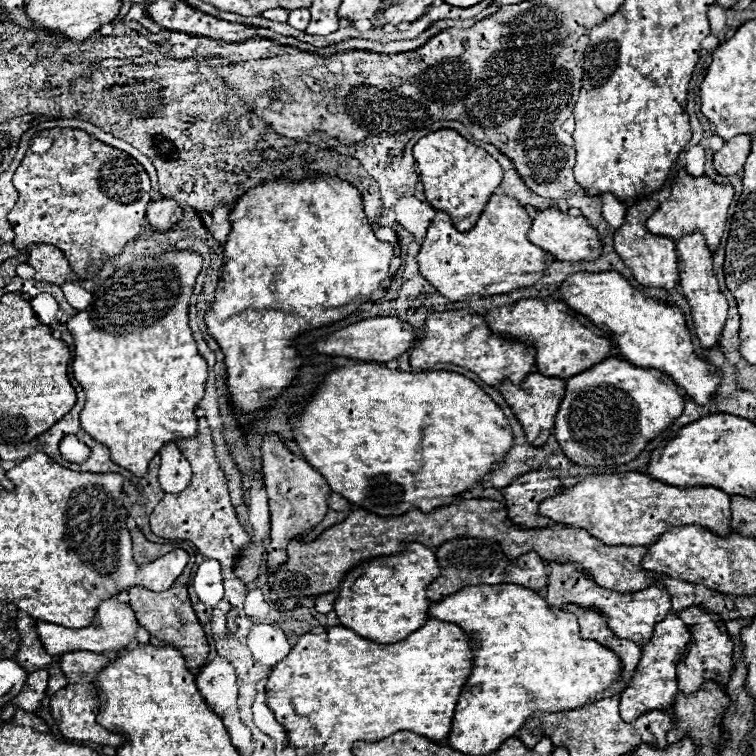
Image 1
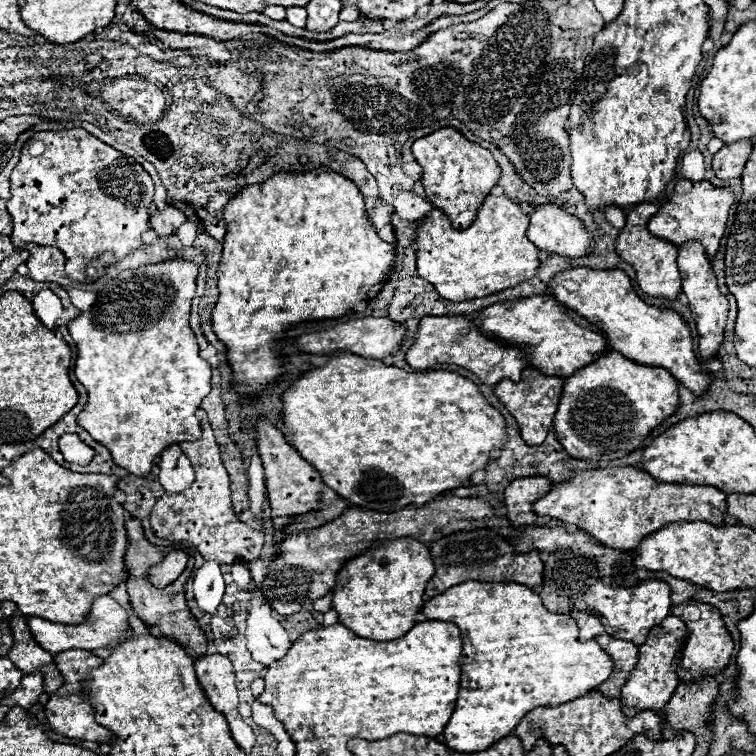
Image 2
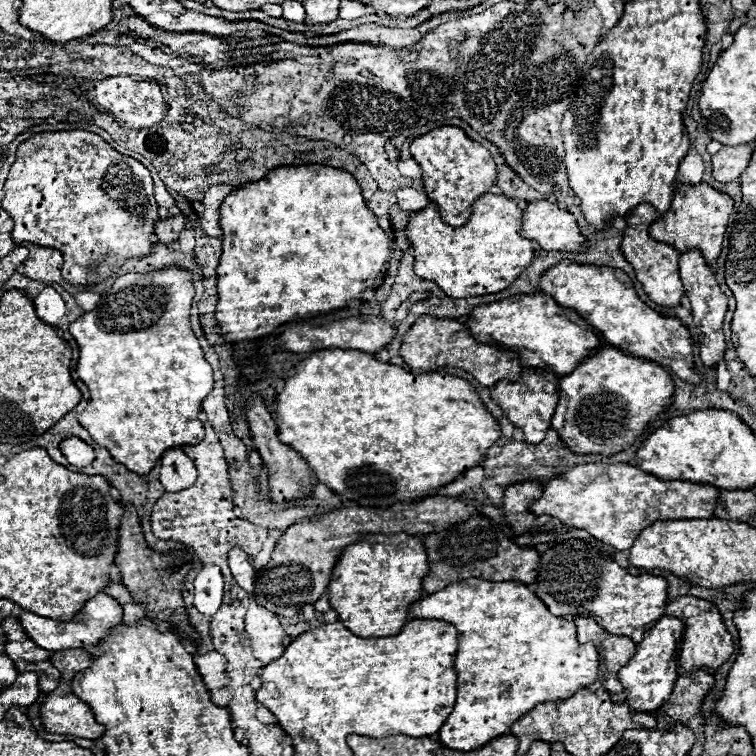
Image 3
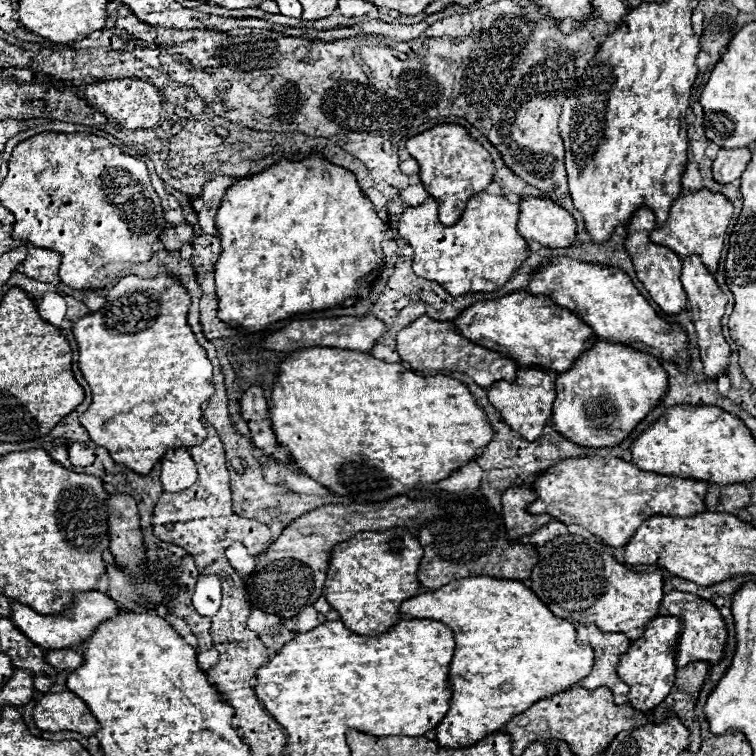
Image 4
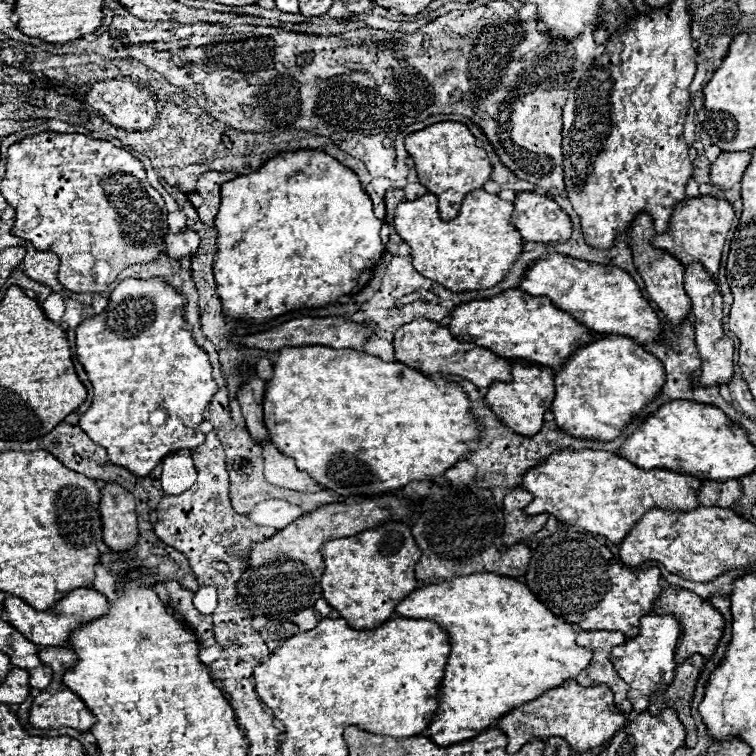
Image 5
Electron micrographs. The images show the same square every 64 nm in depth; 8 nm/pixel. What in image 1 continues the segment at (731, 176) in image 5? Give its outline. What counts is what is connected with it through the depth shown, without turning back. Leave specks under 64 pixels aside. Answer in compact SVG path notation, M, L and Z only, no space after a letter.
M736 136L724 142L722 150L714 154L714 168L720 176L738 176L750 154L750 136Z

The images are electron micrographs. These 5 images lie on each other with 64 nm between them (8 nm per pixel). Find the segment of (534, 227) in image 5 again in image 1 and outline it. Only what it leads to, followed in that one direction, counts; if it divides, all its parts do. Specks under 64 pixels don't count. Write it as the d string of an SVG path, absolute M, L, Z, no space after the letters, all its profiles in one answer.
M558 208L540 210L538 216L532 220L528 238L532 244L542 248L544 252L550 252L556 260L592 260L592 258L598 258L598 254L602 252L598 234L586 222L586 218L564 214Z

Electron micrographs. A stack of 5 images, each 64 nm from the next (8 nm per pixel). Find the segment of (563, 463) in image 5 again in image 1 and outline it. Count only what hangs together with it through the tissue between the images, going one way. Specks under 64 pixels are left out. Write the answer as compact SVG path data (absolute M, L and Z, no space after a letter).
M640 472L590 474L576 486L564 488L556 496L546 498L538 506L538 512L540 512L540 516L552 518L558 524L584 528L594 538L598 538L600 542L604 542L608 546L646 546L646 544L652 544L658 536L662 536L668 528L688 526L688 524L706 526L720 536L724 536L732 530L730 528L730 496L726 492L712 488L712 486L692 486L692 488L668 486L668 484L662 484L660 480L654 480L648 474L640 474Z

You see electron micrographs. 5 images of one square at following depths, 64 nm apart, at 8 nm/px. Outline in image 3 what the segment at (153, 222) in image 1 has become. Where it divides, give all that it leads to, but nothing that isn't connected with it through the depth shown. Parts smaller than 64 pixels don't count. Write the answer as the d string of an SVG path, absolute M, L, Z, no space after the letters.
M172 216L172 218L168 218L168 220L156 222L156 236L158 236L158 242L174 244L176 240L180 240L180 234L184 232L186 222L188 222L188 220L186 220L184 216Z

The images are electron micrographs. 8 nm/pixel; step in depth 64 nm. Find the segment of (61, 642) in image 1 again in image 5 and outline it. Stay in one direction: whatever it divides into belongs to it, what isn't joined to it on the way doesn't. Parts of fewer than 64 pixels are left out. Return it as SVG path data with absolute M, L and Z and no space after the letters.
M74 588L70 590L64 600L58 600L52 608L48 610L34 610L32 606L28 606L24 600L16 598L16 596L8 596L4 600L4 618L22 634L26 636L30 642L34 642L36 646L62 646L68 642L68 636L74 628L78 628L78 624L94 620L96 616L102 616L102 612L108 612L108 600L104 594L90 590L90 588Z

